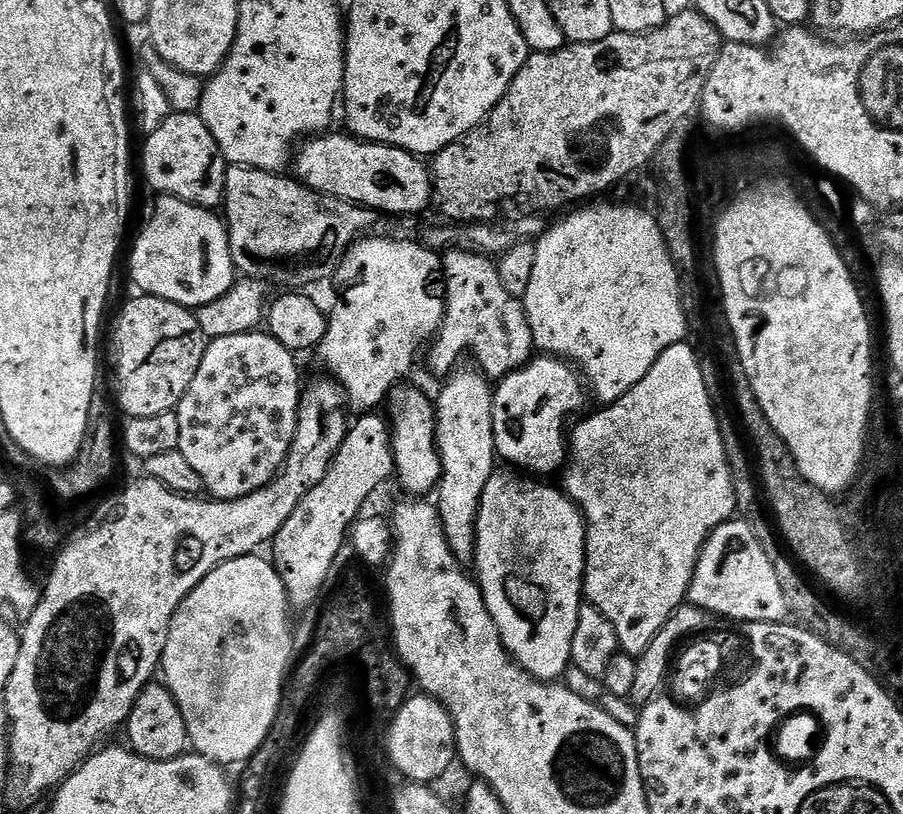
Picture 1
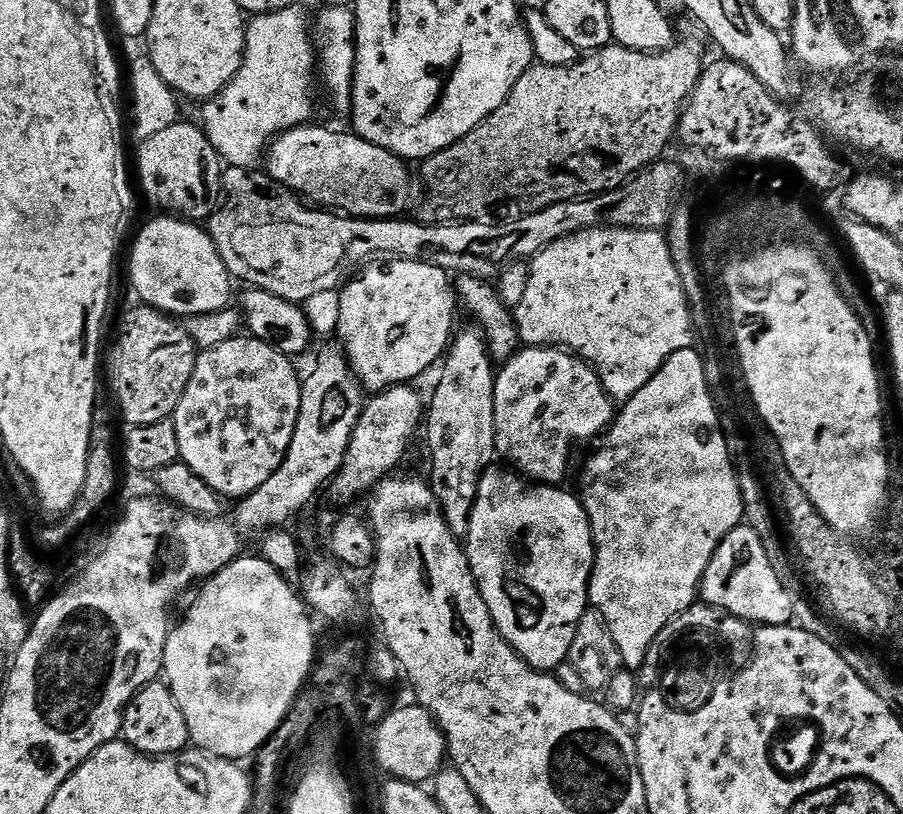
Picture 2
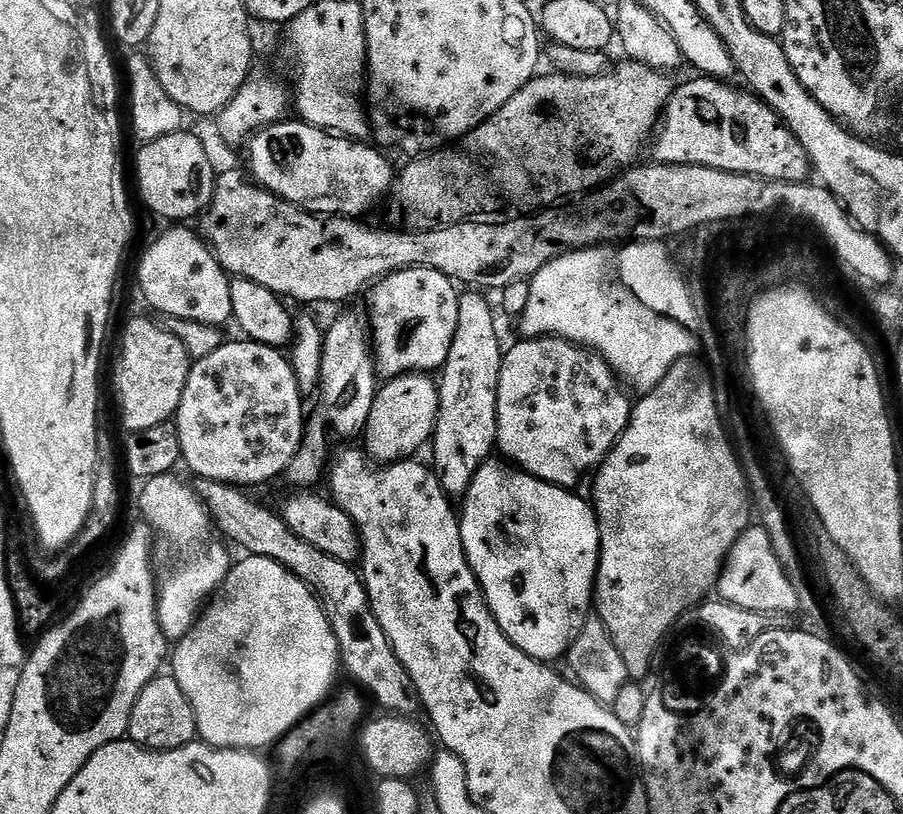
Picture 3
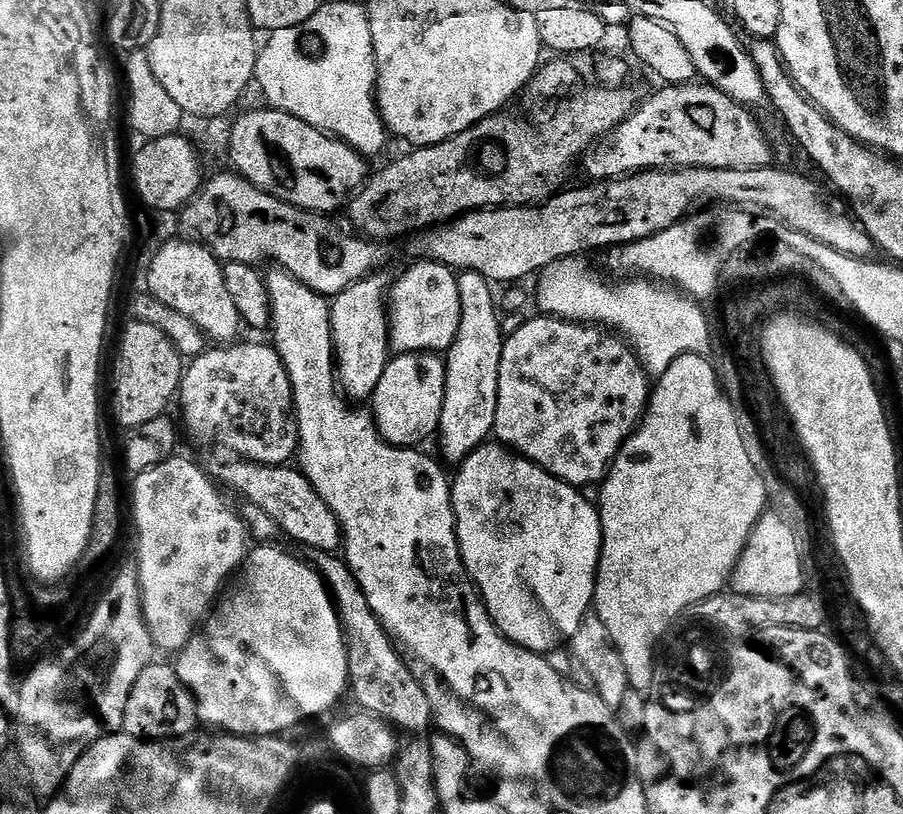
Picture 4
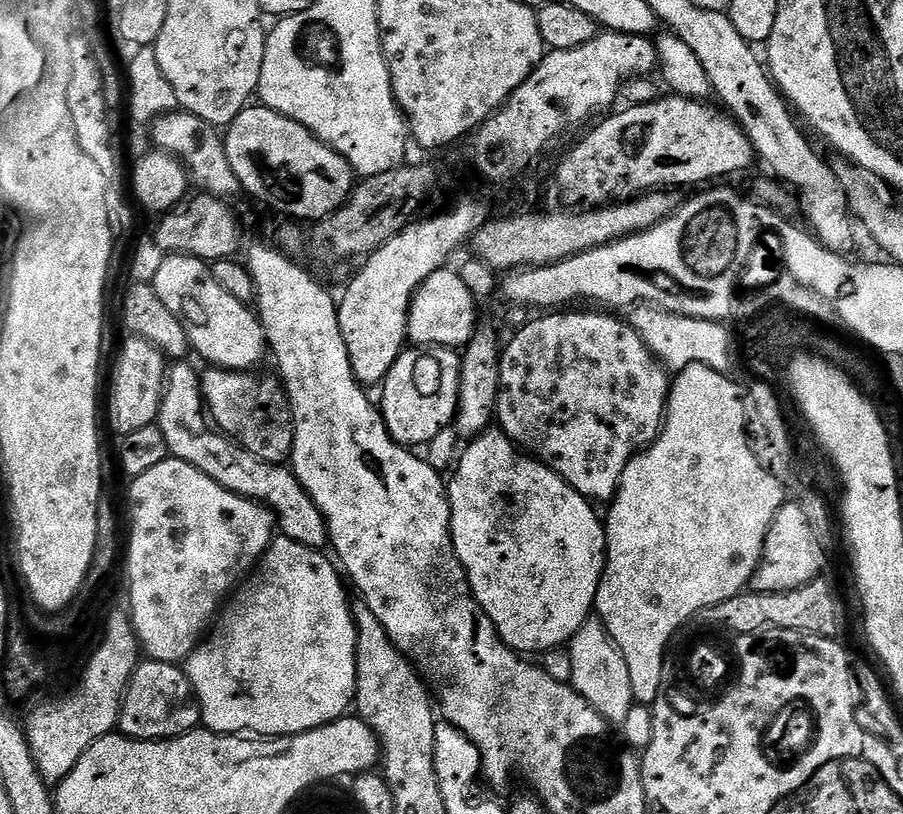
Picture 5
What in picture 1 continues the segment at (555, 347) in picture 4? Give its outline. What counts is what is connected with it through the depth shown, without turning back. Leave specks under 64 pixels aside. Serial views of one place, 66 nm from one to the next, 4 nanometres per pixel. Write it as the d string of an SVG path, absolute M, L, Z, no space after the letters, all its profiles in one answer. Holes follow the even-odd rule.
M547 354L529 360L499 381L492 393L497 457L501 461L509 460L513 469L540 478L548 478L551 472L559 473L568 459L570 447L566 429L573 417L585 411L587 400L590 396L585 381L569 361Z

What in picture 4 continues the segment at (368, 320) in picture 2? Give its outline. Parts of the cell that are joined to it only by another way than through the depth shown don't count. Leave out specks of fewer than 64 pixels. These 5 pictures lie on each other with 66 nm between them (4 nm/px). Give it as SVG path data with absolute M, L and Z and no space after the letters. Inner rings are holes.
M421 259L394 280L387 297L388 343L396 354L431 352L444 354L458 334L462 306L458 298L457 273L444 264Z

